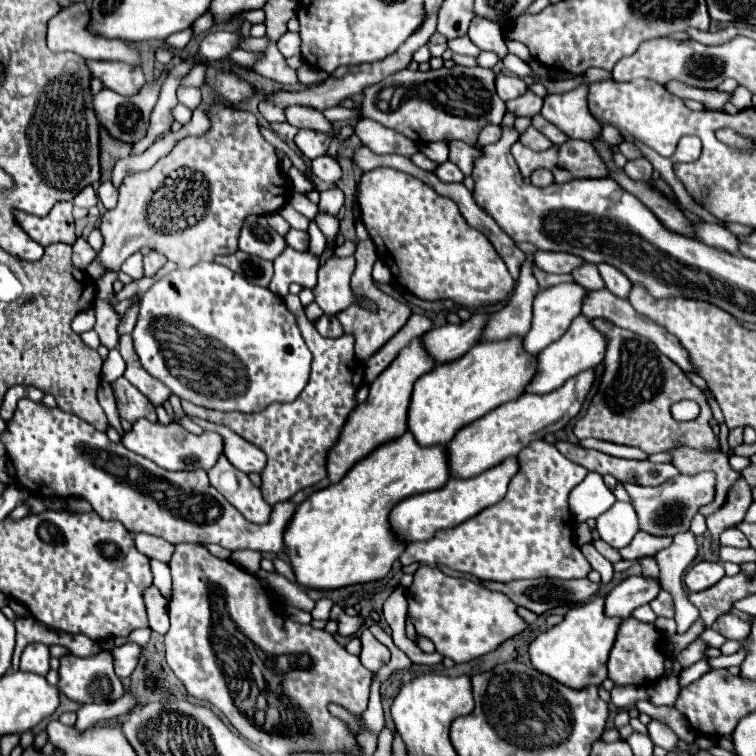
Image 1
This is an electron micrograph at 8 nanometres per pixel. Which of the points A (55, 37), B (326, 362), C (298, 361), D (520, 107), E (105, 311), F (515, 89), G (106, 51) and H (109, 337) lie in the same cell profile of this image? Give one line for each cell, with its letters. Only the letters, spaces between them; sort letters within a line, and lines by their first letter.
A G
B
C
D
E H
F

